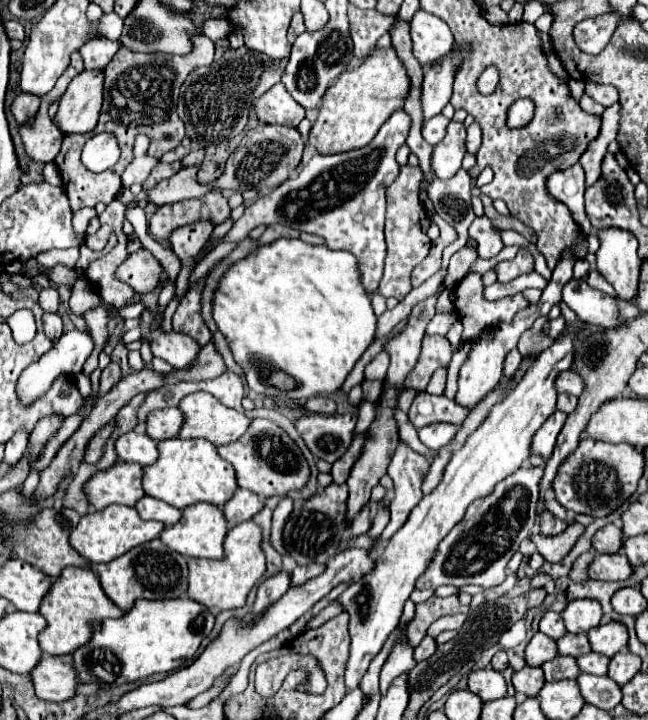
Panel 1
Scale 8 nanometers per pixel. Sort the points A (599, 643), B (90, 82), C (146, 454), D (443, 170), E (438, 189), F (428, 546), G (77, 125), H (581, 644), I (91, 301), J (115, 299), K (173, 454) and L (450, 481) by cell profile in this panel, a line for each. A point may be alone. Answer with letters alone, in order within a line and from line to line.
A
B G
C
D
E
F L
H
I
J
K

